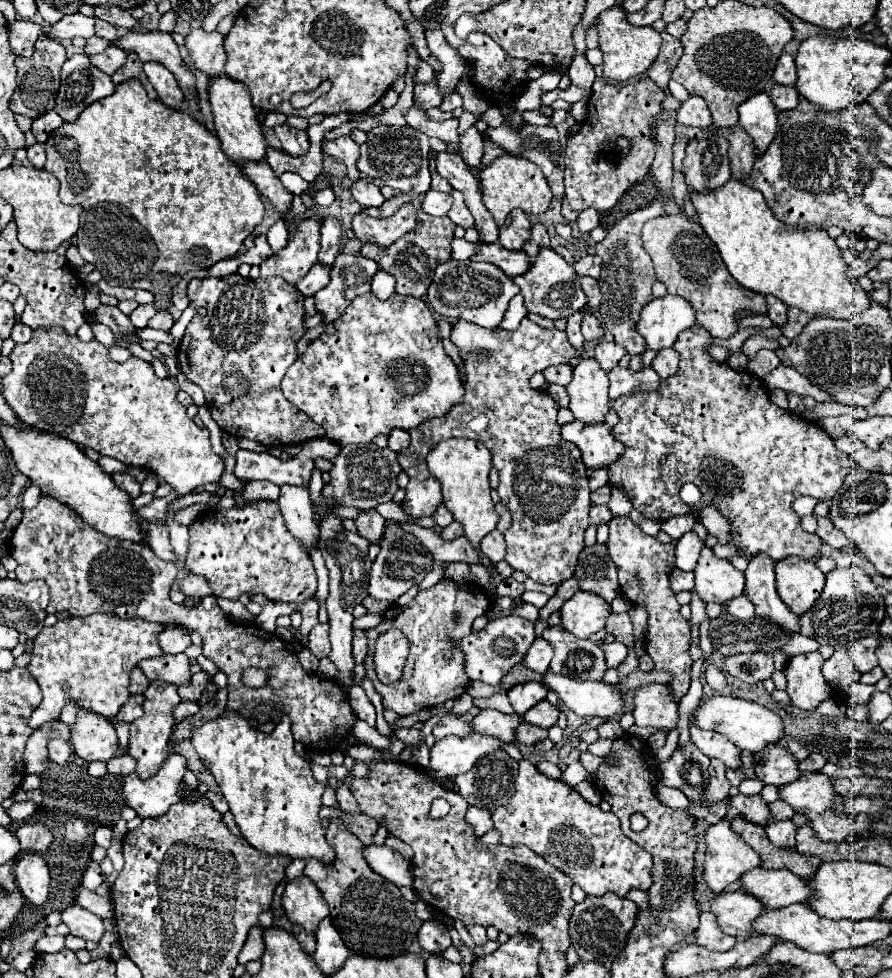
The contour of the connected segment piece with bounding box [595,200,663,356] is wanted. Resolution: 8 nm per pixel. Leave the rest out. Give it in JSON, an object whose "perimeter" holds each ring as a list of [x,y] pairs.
{"perimeter":[[[655,200],[653,204],[621,218],[607,232],[605,240],[595,244],[595,254],[603,260],[601,276],[599,276],[599,286],[603,292],[603,302],[599,306],[601,322],[613,334],[615,342],[621,342],[631,356],[645,352],[645,338],[637,332],[637,320],[641,316],[643,306],[653,298],[651,286],[655,282],[653,262],[641,242],[641,228],[645,222],[649,222],[651,218],[661,216],[661,214],[663,214],[663,204]]]}

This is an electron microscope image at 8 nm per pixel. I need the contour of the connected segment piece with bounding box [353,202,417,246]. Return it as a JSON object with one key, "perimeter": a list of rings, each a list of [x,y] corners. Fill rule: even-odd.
{"perimeter":[[[411,202],[399,206],[399,210],[389,218],[369,218],[363,212],[353,218],[353,232],[361,242],[375,242],[379,246],[389,246],[417,224],[417,210]]]}

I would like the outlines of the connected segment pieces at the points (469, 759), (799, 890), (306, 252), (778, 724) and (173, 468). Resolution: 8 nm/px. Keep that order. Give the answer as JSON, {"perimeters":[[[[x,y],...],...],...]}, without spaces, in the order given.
{"perimeters":[[[[471,732],[469,736],[445,736],[431,750],[429,770],[437,778],[459,776],[475,766],[475,762],[495,750],[503,750],[505,742],[487,734]]],[[[761,866],[741,876],[741,886],[747,894],[753,894],[765,904],[765,908],[783,908],[795,902],[807,902],[813,898],[813,888],[807,880],[791,870],[765,870]]],[[[317,216],[291,220],[287,222],[289,242],[283,250],[261,262],[261,276],[281,276],[285,282],[295,286],[317,262],[317,254],[321,250],[319,230],[321,222]]],[[[713,696],[705,702],[701,702],[701,706],[695,714],[695,720],[697,720],[697,726],[725,734],[737,748],[749,750],[753,754],[767,746],[777,744],[785,736],[785,726],[783,726],[783,720],[779,714],[775,714],[773,710],[769,710],[757,702],[731,698],[731,696]]],[[[61,326],[37,328],[29,342],[15,346],[11,360],[13,370],[1,382],[3,396],[27,426],[57,432],[75,442],[79,448],[93,448],[103,456],[125,462],[127,466],[145,466],[165,478],[181,496],[191,494],[197,486],[219,480],[225,466],[211,450],[207,428],[199,428],[187,416],[185,406],[177,400],[175,380],[169,376],[159,378],[149,362],[135,356],[127,362],[115,362],[109,358],[109,352],[101,342],[81,342],[77,336],[67,334]]]]}

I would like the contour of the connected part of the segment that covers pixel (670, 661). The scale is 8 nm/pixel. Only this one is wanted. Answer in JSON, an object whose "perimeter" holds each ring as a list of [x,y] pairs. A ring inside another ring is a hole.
{"perimeter":[[[621,516],[621,518],[613,518],[609,522],[609,540],[607,540],[607,546],[609,546],[609,554],[613,558],[613,562],[617,564],[617,570],[619,570],[619,584],[621,584],[621,590],[623,594],[633,602],[633,604],[641,604],[649,610],[649,634],[647,634],[647,652],[651,654],[653,662],[655,662],[655,670],[667,670],[673,674],[673,682],[671,682],[671,688],[677,696],[677,700],[681,696],[685,696],[687,688],[689,688],[689,682],[691,682],[691,656],[687,652],[689,648],[689,640],[691,640],[691,634],[689,634],[689,624],[683,620],[681,616],[681,604],[677,602],[675,594],[669,590],[669,575],[671,570],[675,568],[675,546],[673,544],[663,544],[659,542],[655,536],[647,536],[639,526],[635,526],[627,516]]]}

